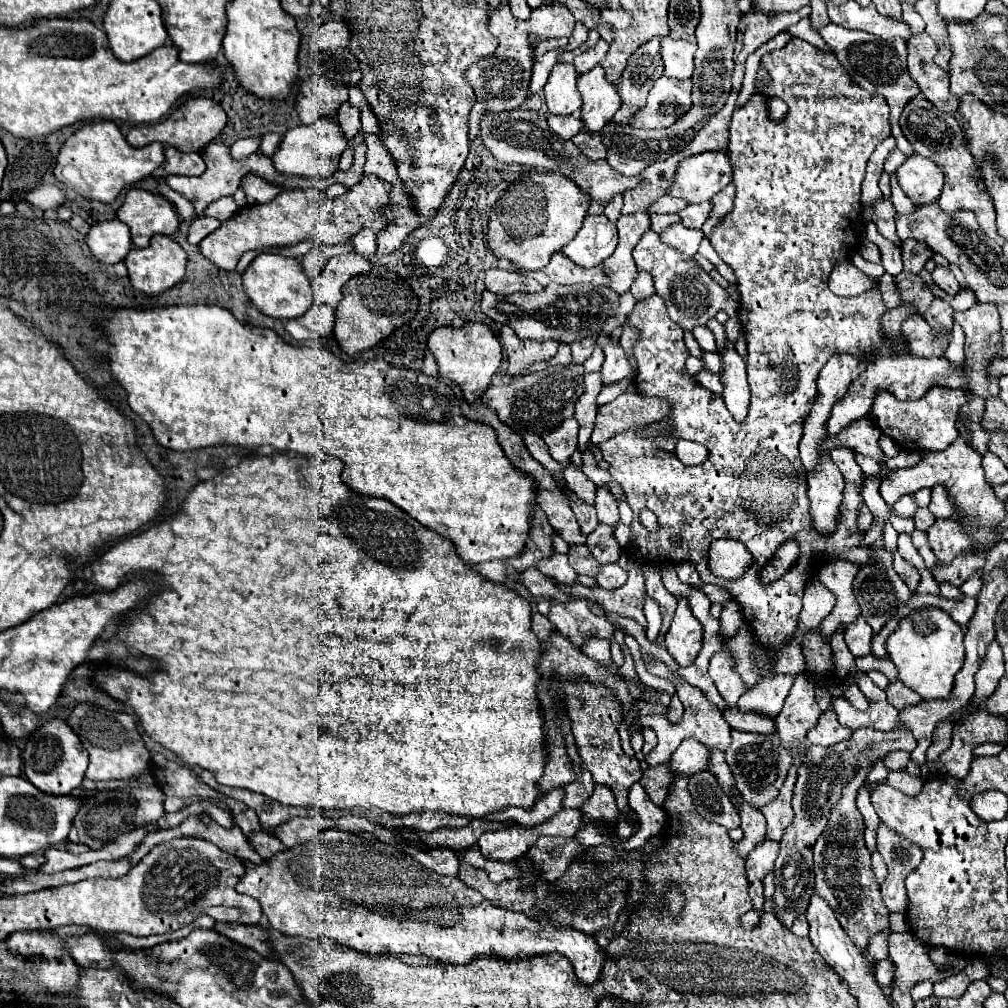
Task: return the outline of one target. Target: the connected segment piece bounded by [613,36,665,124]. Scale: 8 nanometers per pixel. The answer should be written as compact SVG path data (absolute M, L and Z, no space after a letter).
M655 36L643 46L637 48L637 52L629 58L627 68L623 70L619 78L619 96L621 96L621 108L615 114L617 124L627 124L631 114L643 106L647 100L647 90L653 86L653 82L663 74L663 58L661 58L661 40L663 36Z

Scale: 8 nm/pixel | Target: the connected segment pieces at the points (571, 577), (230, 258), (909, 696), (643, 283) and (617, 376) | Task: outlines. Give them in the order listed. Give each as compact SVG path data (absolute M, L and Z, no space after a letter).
M555 554L555 558L549 558L547 562L539 562L539 570L555 580L559 580L561 584L569 584L575 586L577 584L577 572L569 566L567 556L563 554Z
M365 176L359 184L337 198L327 198L327 194L319 188L281 192L267 204L241 208L233 218L225 220L215 232L205 236L199 244L199 250L219 268L235 270L241 254L249 250L281 248L303 240L311 240L315 244L341 244L353 238L363 224L379 232L379 228L385 224L379 216L379 208L389 202L389 188L391 186L387 182L375 176Z
M891 682L887 688L887 702L891 706L895 706L899 712L905 708L911 708L915 704L919 704L923 698L919 698L919 694L915 694L911 688L903 686L903 682Z
M639 272L637 278L635 278L635 286L631 286L631 294L637 300L643 300L643 298L655 294L655 288L653 288L653 282L651 282L651 274Z
M599 334L597 336L597 344L601 346L601 350L605 354L605 362L603 362L603 368L601 368L603 384L611 384L611 382L623 380L623 378L627 378L633 372L633 366L627 360L627 354L621 348L619 340L613 340L611 334Z

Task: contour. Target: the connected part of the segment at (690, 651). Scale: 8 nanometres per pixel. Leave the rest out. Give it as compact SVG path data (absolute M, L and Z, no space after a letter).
M679 598L679 606L675 612L675 618L665 634L665 648L675 658L675 662L683 668L691 666L701 650L701 638L703 628L699 620L691 614L687 602Z

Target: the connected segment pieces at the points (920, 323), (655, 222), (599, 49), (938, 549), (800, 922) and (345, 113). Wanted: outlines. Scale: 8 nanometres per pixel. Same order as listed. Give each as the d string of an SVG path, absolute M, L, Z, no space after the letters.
M911 316L903 322L901 328L907 334L911 352L915 356L923 356L923 358L931 358L931 356L945 356L945 350L951 342L951 332L943 332L939 330L937 334L933 332L933 328L929 326L929 322L921 316Z
M649 214L649 218L651 218L651 230L657 234L675 222L681 222L679 214Z
M599 40L593 48L589 48L589 50L581 52L579 56L575 56L573 64L575 64L577 72L579 72L579 74L583 74L583 72L591 70L593 66L597 66L597 64L601 62L601 58L607 54L607 50L609 50L607 42L605 42L605 40Z
M953 514L945 520L939 518L927 530L929 546L943 564L953 562L957 556L973 556L983 552L983 544L969 536L969 526L961 522L961 518L961 514Z
M801 913L795 918L795 922L791 926L791 932L795 932L795 935L799 937L808 937L809 925L805 914Z
M343 102L343 106L337 112L337 124L341 126L345 138L353 138L359 132L359 128L361 128L359 108L351 106L349 102Z

